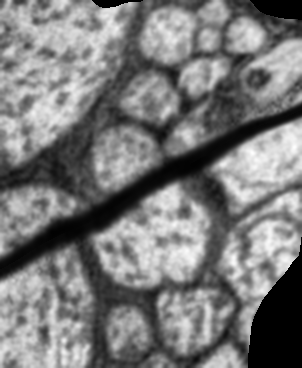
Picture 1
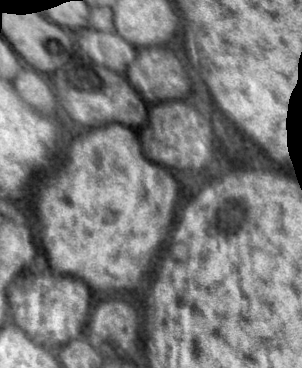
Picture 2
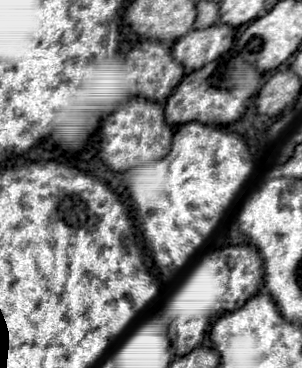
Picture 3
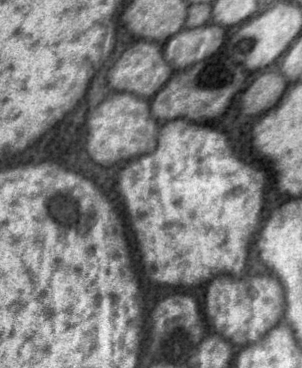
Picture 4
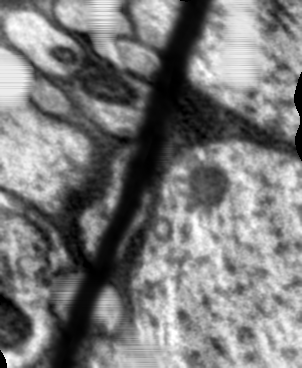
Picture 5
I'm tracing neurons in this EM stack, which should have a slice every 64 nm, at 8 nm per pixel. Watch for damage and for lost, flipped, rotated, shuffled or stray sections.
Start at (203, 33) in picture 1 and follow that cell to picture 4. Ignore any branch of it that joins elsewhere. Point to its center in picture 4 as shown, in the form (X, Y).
(197, 15)

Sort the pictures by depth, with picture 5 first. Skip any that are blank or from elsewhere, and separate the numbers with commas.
5, 1, 2, 3, 4

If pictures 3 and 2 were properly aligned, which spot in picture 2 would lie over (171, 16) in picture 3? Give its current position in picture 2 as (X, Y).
(137, 24)

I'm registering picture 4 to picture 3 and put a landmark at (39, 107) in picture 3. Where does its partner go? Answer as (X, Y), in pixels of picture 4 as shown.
(35, 106)

